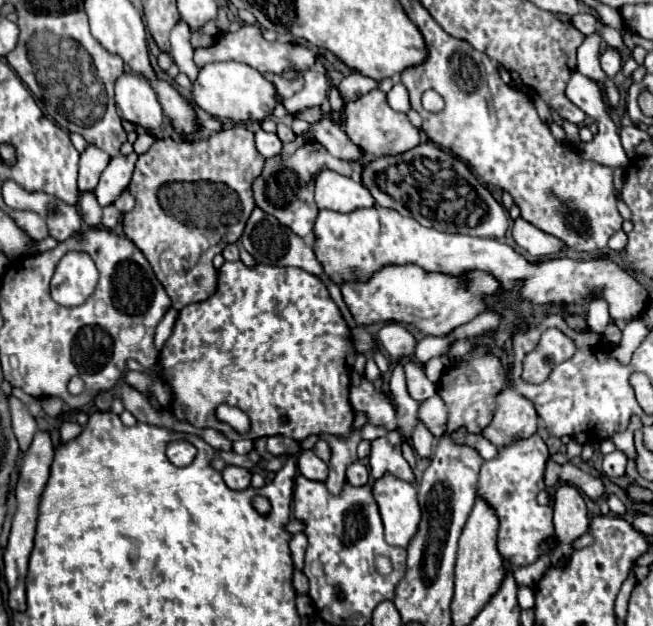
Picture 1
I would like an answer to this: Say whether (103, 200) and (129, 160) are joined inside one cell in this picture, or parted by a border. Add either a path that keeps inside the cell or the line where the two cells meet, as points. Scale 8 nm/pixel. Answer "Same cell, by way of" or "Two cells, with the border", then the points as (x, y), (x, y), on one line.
Same cell, by way of (116, 176), (125, 167)

